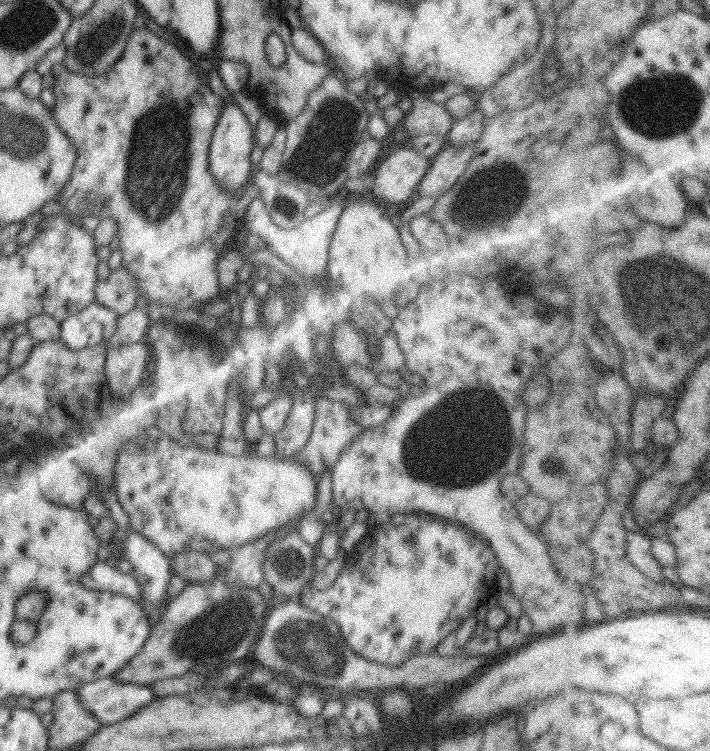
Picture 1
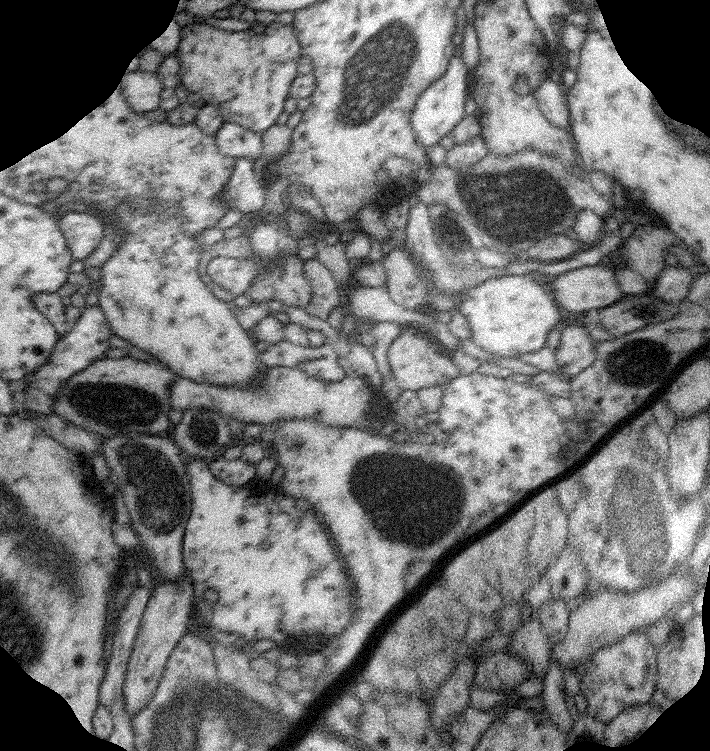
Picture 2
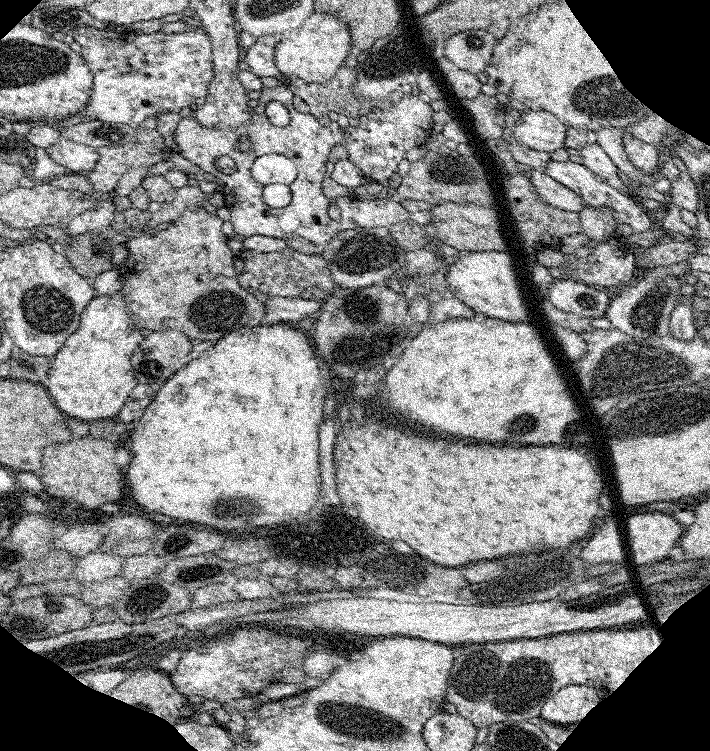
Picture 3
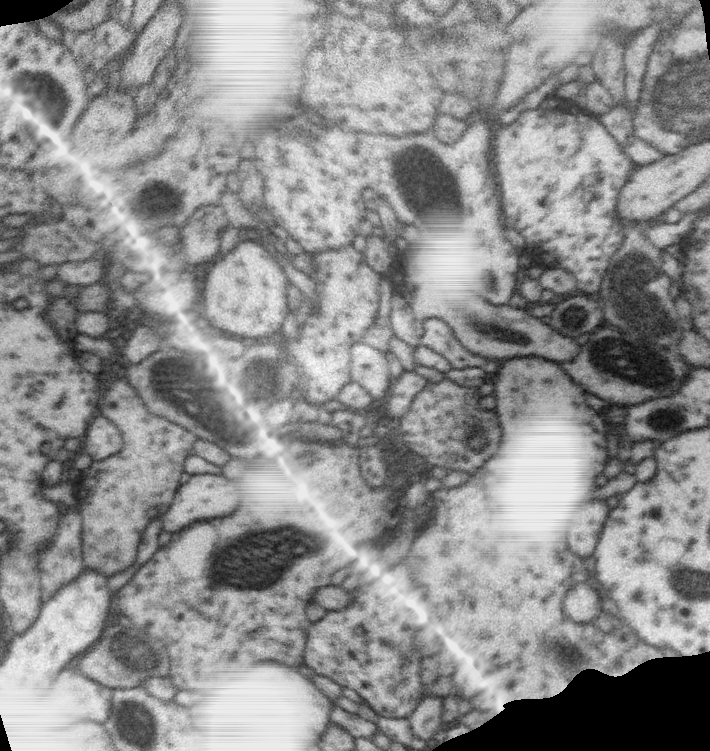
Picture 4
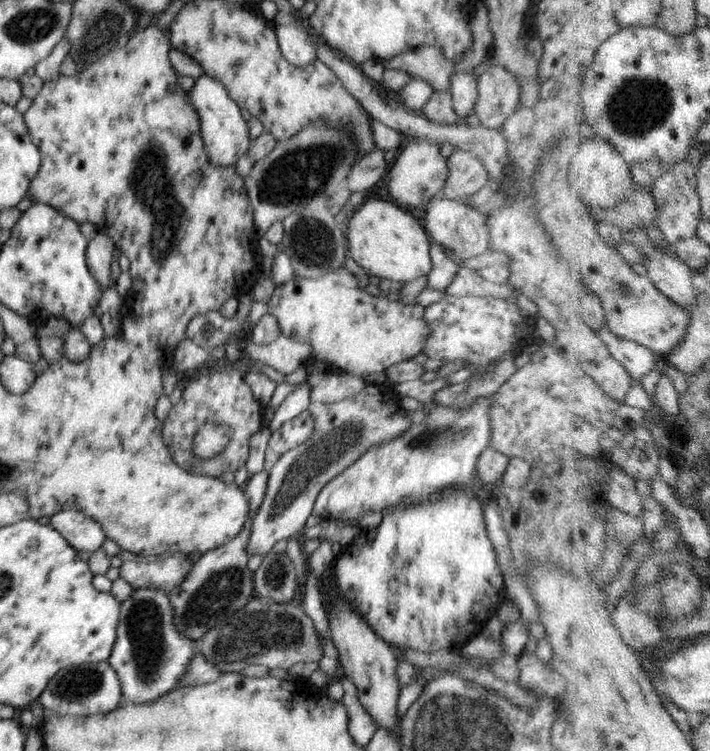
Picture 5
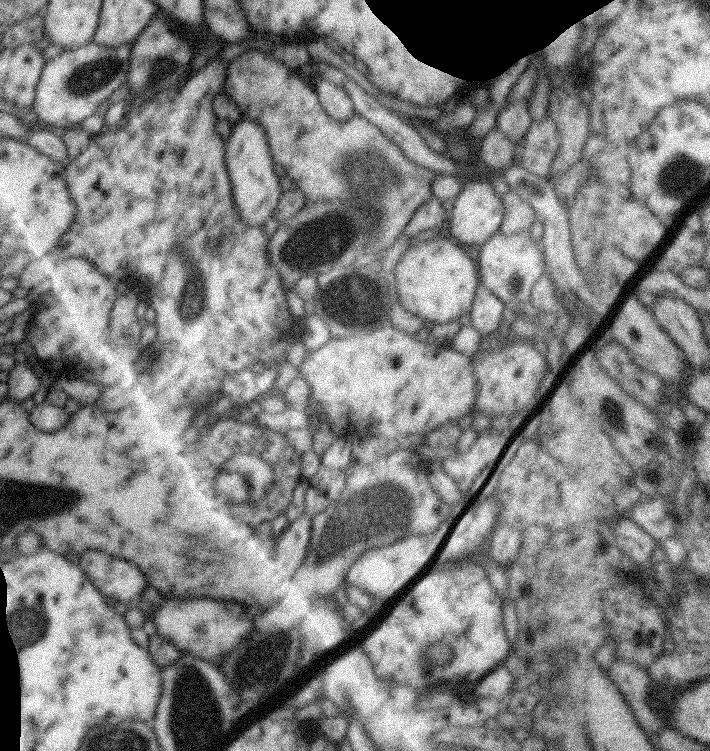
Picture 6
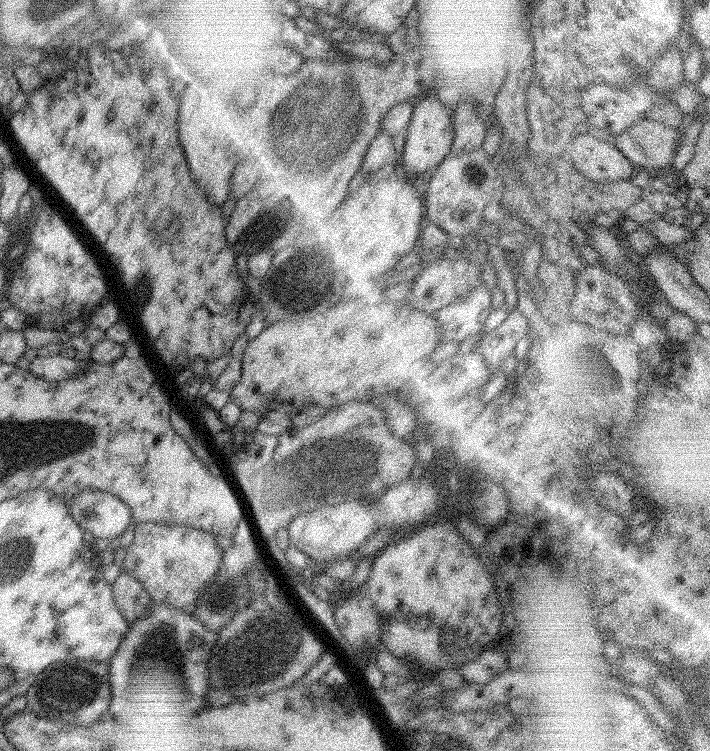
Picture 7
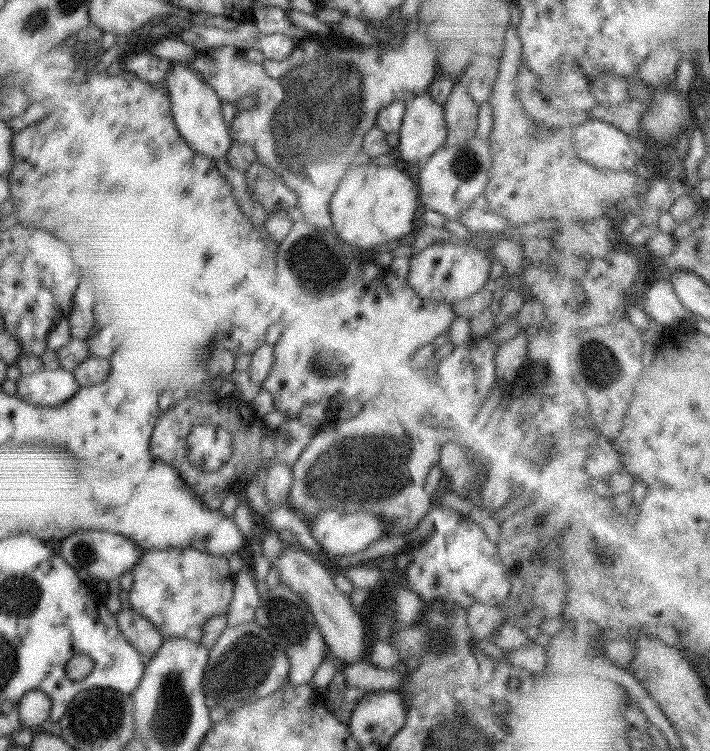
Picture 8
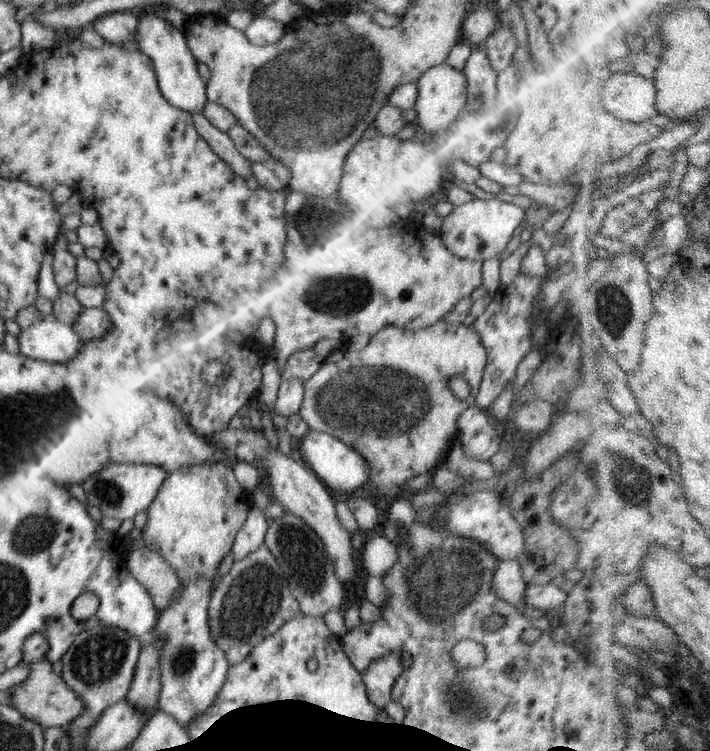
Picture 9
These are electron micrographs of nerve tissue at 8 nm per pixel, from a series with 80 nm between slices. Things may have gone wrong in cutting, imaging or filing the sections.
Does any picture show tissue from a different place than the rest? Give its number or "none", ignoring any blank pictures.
3

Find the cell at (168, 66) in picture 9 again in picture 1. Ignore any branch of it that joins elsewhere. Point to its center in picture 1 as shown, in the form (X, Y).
(232, 145)

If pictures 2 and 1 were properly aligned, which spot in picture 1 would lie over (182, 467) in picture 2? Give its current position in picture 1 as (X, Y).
(303, 611)

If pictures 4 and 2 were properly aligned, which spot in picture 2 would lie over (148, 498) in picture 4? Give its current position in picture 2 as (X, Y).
(485, 65)

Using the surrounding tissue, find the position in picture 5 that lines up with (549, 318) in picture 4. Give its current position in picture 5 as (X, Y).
(285, 544)

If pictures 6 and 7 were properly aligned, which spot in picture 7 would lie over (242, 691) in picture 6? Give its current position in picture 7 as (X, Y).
(206, 625)

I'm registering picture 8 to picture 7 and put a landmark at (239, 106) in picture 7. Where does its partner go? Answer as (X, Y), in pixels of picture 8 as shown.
(249, 108)

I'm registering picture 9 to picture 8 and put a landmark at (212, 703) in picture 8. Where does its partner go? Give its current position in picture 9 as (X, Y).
(224, 637)

